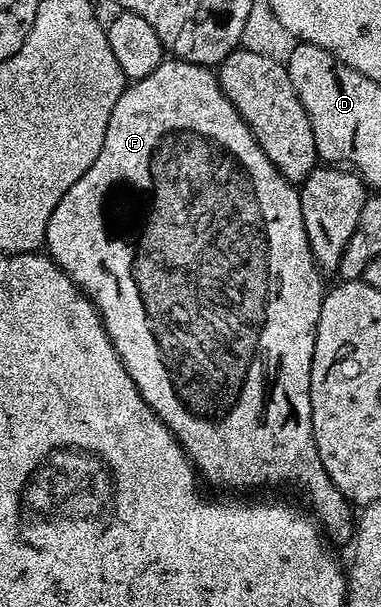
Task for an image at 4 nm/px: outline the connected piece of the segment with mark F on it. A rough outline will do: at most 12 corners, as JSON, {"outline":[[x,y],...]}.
{"outline":[[213,68],[125,86],[44,247],[207,486],[353,504],[326,287]]}

